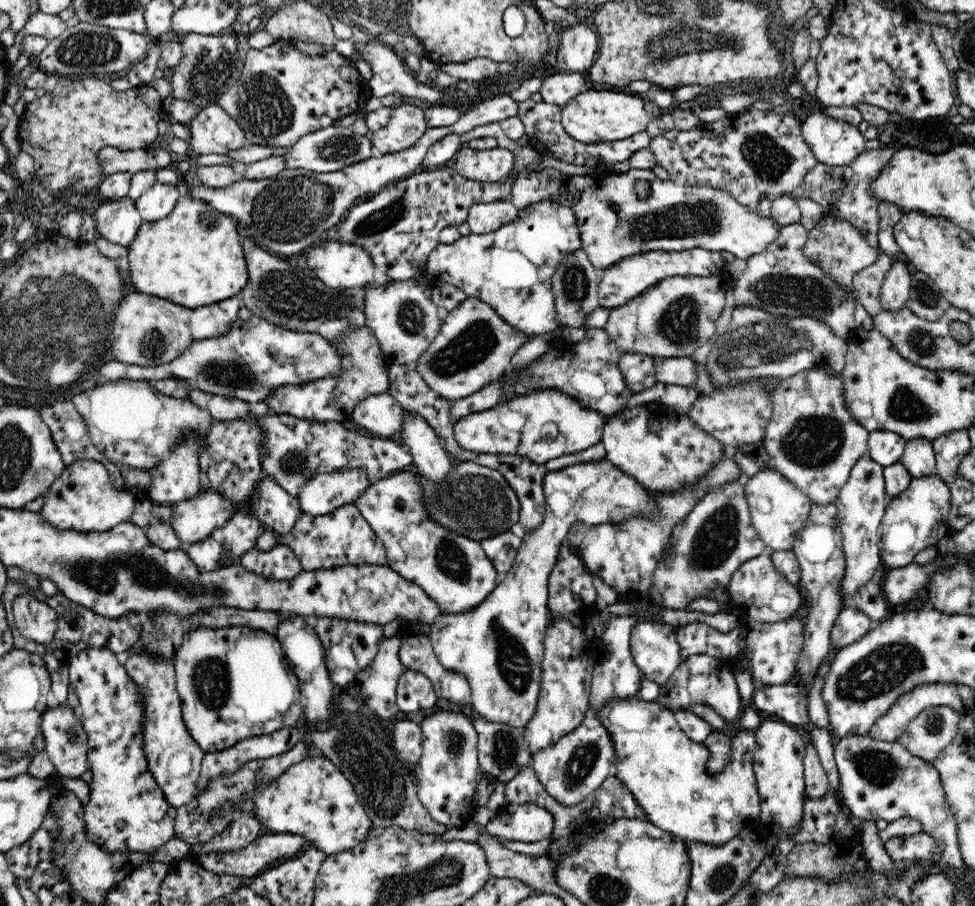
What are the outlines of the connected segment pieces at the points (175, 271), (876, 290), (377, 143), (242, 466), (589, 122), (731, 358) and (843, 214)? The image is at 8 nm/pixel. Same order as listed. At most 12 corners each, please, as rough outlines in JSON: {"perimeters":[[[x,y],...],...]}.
{"perimeters":[[[179,197],[128,247],[132,288],[191,310],[249,281],[236,222]],[[884,253],[854,273],[853,288],[866,312],[882,311],[880,290],[895,260]],[[393,107],[371,141],[378,155],[410,148],[428,129],[424,110]],[[216,421],[199,453],[200,492],[248,500],[261,428]],[[592,88],[561,107],[586,144],[646,131],[662,111],[618,88]],[[734,304],[704,362],[717,384],[783,380],[823,363],[846,338],[818,319]],[[865,149],[849,165],[818,163],[797,193],[862,230],[878,247],[870,185],[894,150]]]}

